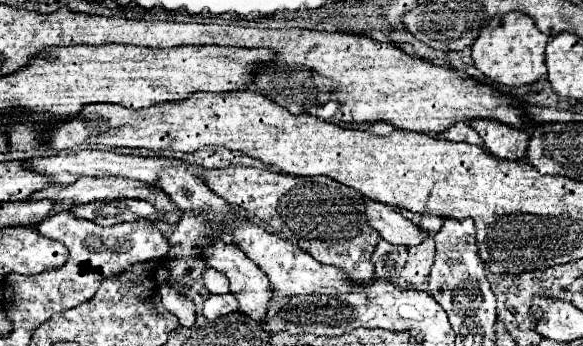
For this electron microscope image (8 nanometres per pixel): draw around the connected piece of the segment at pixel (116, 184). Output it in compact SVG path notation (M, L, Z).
M80 177L78 181L74 181L72 185L56 185L52 183L50 187L36 191L28 197L28 201L42 201L48 199L54 203L52 211L46 217L52 217L60 211L68 211L72 207L80 207L80 205L88 205L92 201L112 201L112 199L150 199L150 203L156 203L156 207L160 207L160 211L168 211L168 219L164 219L166 223L178 223L182 217L182 211L168 199L168 195L164 195L164 191L160 191L160 187L148 187L148 183L140 183L134 179L124 179L124 177L106 177L106 179L96 179L96 177Z

